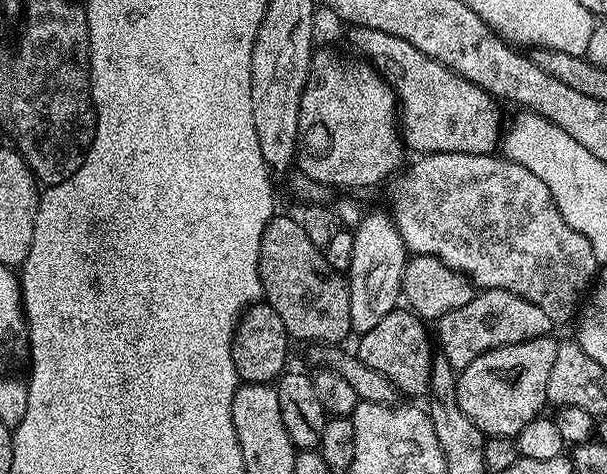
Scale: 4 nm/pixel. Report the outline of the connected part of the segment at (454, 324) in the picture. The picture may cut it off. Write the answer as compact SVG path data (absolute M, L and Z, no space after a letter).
M496 289L476 292L475 297L469 299L469 303L465 303L465 307L457 307L457 311L449 311L449 315L438 318L437 325L438 352L457 371L469 367L473 359L497 347L546 337L553 329L549 315L545 315L545 311L537 307L537 303L529 303L529 299L521 299L521 295Z

